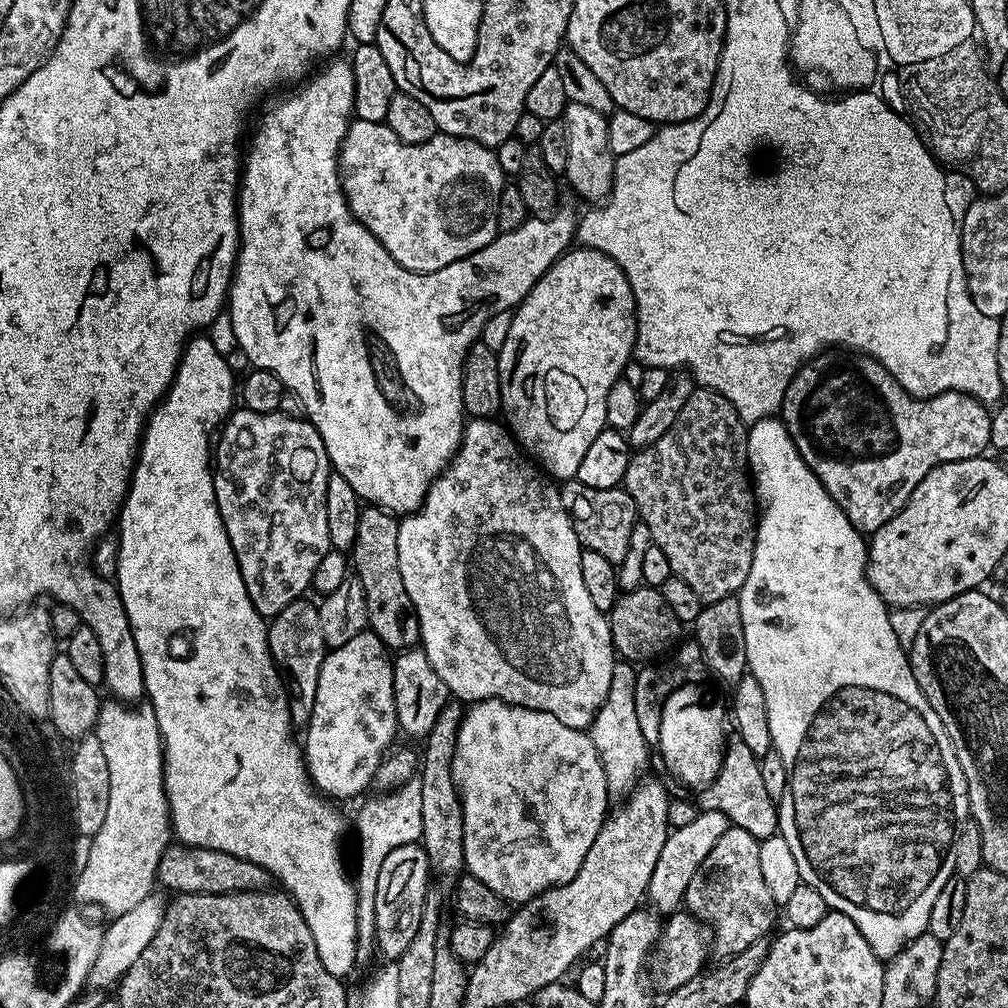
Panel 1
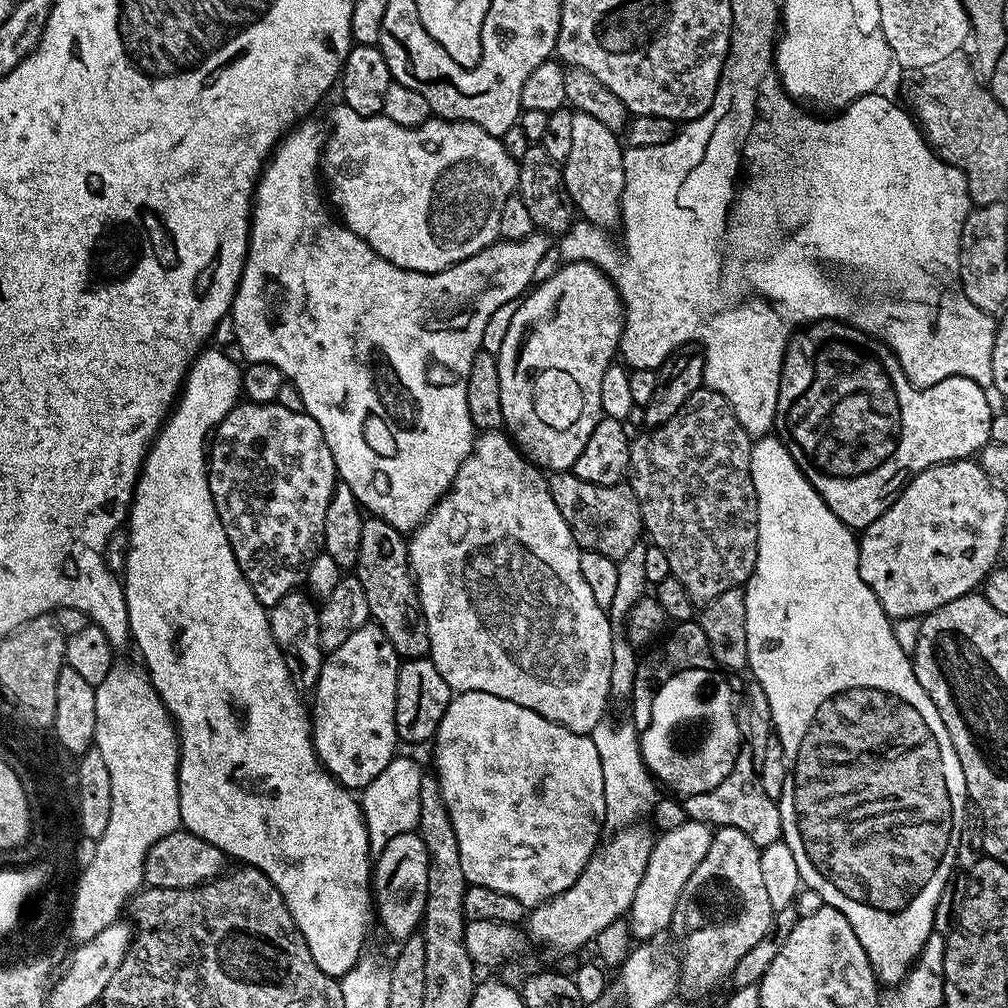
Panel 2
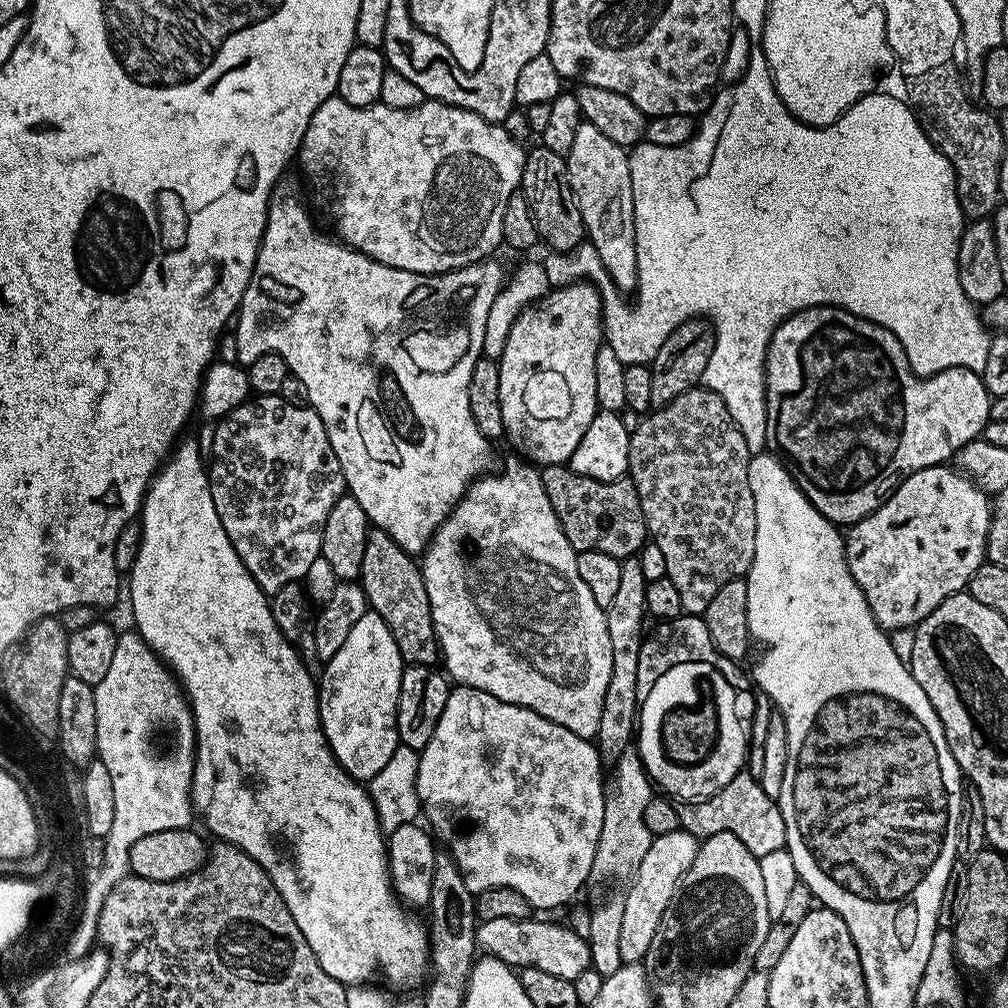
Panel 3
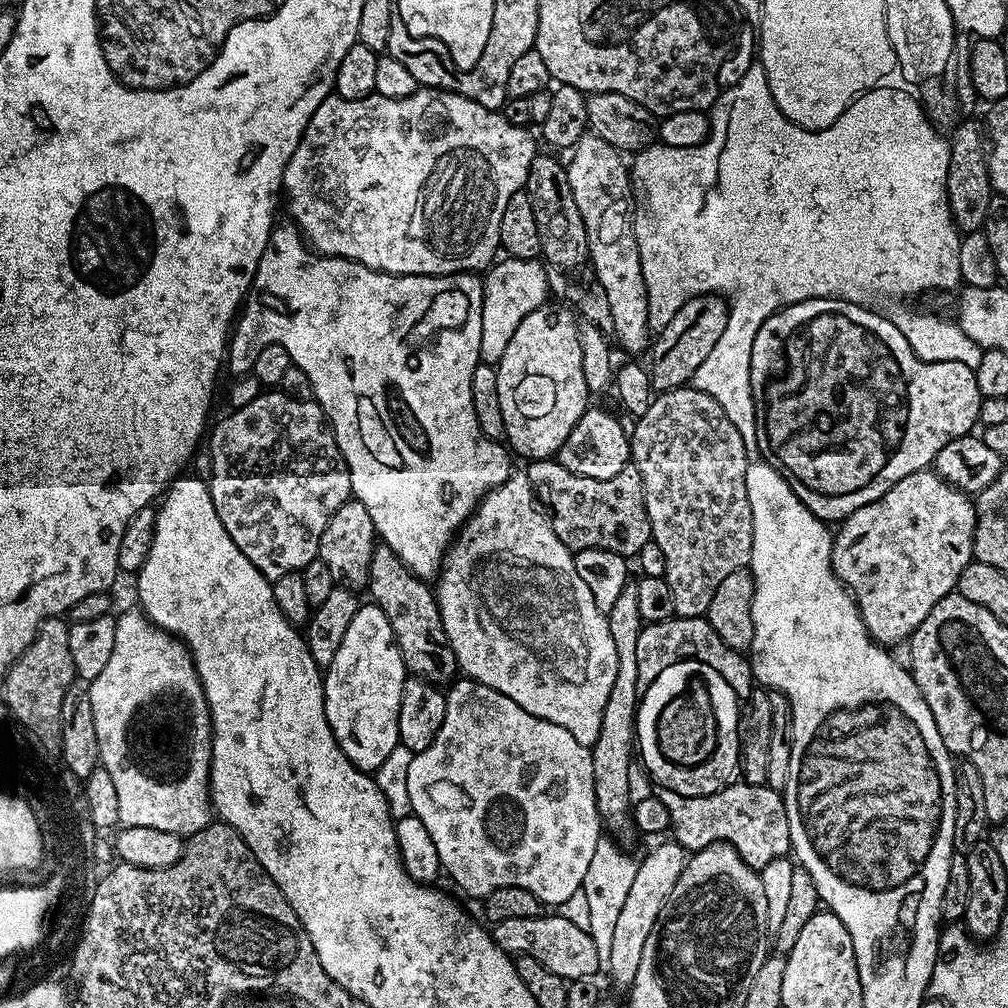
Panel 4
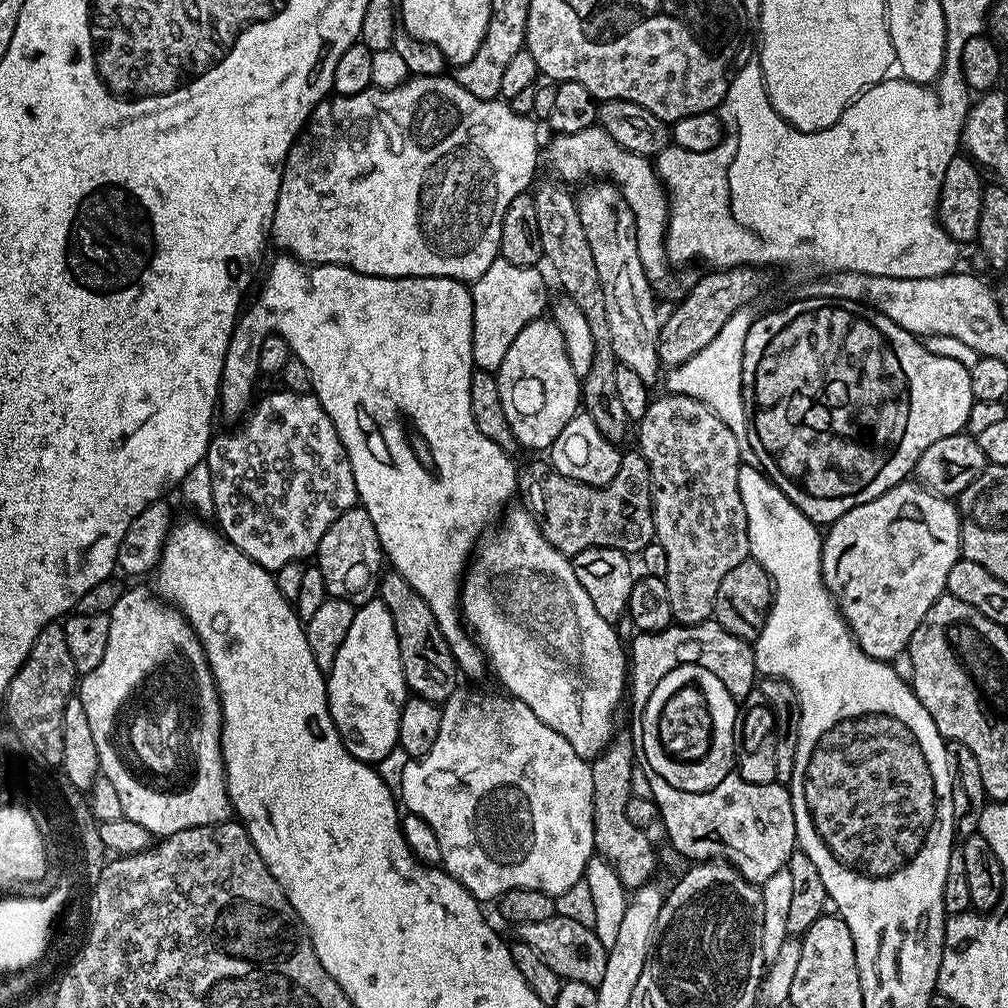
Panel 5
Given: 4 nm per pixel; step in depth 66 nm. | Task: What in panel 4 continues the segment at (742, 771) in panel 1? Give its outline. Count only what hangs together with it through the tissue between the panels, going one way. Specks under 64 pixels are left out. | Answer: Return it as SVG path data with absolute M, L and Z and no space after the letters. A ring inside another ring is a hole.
M732 782L704 797L683 797L674 793L666 798L665 806L669 811L670 832L676 835L673 836L675 843L689 853L711 844L729 844L738 850L742 862L759 870L770 866L770 862L785 859L792 847L783 795L767 784Z

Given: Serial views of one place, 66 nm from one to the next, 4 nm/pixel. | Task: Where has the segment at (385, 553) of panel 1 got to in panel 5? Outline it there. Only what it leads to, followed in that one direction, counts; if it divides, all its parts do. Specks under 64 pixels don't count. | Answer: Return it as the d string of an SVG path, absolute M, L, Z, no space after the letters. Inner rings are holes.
M391 570L380 577L378 598L386 610L390 610L390 618L394 618L394 634L398 634L398 654L402 658L402 674L409 693L443 705L458 687L458 669L454 654L434 618L434 610L426 606L426 598L422 598L402 574Z

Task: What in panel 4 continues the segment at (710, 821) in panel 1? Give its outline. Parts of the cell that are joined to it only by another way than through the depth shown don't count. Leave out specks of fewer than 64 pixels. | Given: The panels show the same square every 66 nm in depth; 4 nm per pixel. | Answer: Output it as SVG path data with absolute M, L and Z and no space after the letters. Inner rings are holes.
M675 842L658 845L645 860L639 861L611 943L610 966L606 972L614 983L630 986L634 982L634 974L638 974L638 966L642 963L642 946L646 946L646 938L650 938L650 930L654 930L654 922L658 922L658 914L670 898L670 890L674 890L685 863L686 849Z

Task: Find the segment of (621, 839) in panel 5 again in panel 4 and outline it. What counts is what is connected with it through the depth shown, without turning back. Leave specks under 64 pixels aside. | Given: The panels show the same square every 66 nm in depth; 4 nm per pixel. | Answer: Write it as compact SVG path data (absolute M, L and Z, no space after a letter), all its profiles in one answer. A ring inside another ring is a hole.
M629 582L618 594L614 610L606 613L610 626L610 638L614 638L614 651L618 653L618 674L610 698L606 698L606 710L602 710L602 727L598 738L590 746L594 766L594 798L598 806L601 825L609 833L631 831L633 827L633 803L630 794L630 766L634 762L636 742L636 712L639 710L642 690L638 686L638 634L643 630L644 619L638 614L638 590Z

